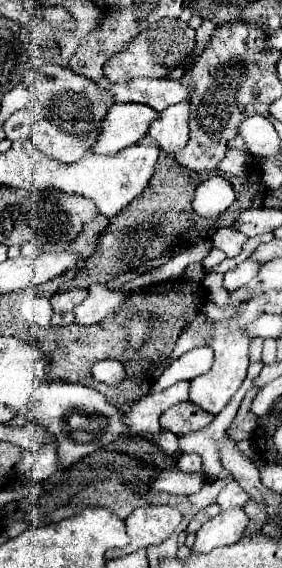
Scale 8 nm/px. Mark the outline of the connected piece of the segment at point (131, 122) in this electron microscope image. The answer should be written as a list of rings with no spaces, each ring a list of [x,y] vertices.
[[[115,103],[109,107],[101,133],[93,143],[95,153],[113,155],[143,139],[149,125],[159,117],[155,109],[141,103]]]

